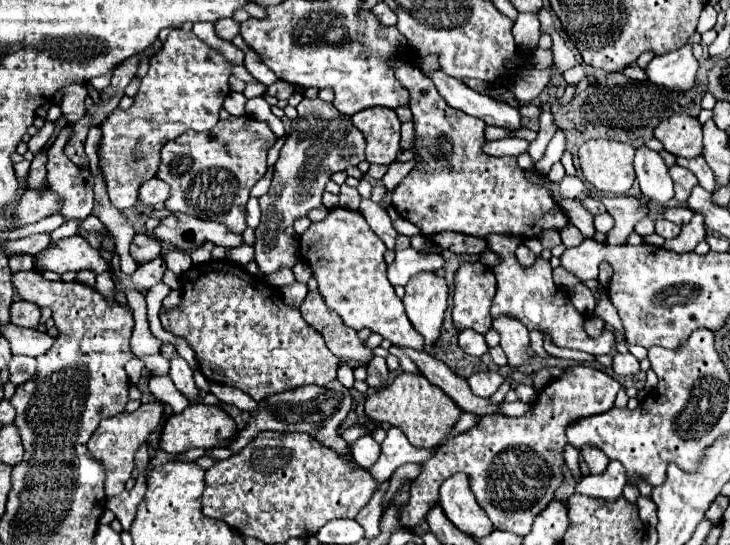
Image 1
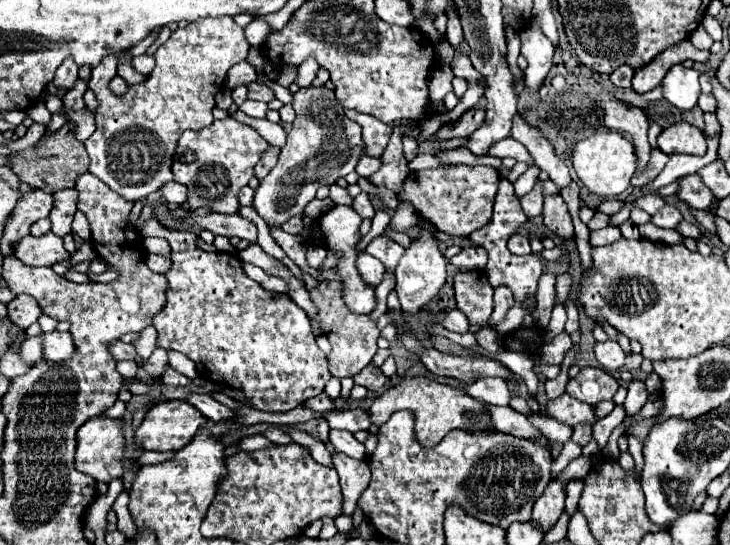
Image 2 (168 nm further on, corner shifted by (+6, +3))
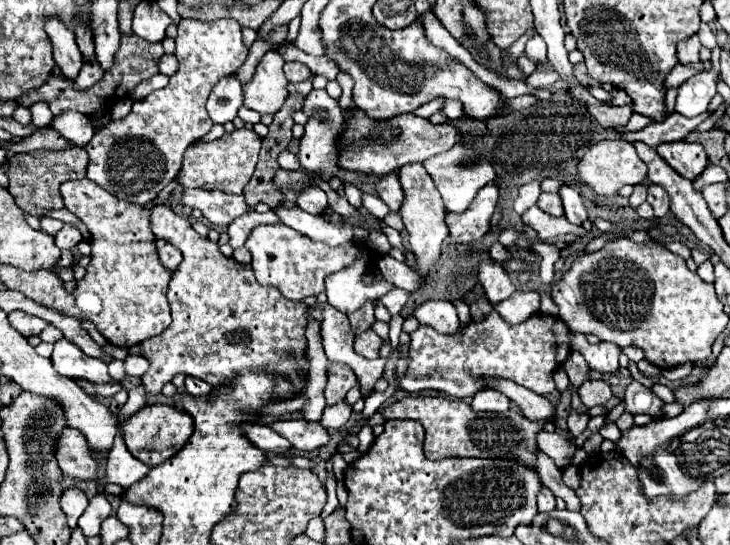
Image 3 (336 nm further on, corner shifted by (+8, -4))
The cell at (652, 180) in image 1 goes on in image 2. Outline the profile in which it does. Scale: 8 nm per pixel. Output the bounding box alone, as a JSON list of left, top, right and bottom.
[600,93,652,171]

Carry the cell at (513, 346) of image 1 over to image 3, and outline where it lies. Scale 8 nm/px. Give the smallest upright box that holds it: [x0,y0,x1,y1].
[478,262,516,304]

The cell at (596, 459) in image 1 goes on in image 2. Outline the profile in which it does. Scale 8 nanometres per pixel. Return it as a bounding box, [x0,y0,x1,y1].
[572,425,592,445]

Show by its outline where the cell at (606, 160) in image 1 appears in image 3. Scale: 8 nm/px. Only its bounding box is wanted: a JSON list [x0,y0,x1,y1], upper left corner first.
[578,140,646,198]

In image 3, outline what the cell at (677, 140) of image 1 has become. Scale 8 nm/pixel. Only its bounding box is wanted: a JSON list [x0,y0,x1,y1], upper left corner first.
[656,142,708,180]

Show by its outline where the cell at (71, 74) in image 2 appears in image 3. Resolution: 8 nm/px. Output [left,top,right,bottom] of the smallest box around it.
[46,20,82,80]

